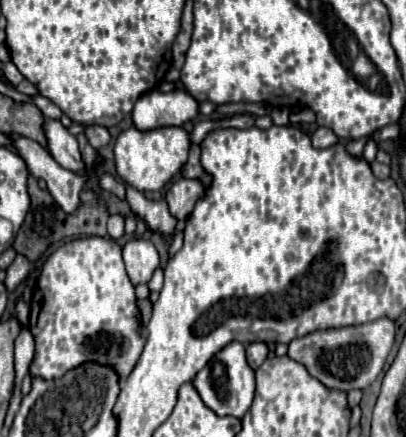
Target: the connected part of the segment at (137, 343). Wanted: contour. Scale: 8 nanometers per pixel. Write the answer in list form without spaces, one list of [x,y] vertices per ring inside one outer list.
[[[72,239],[46,257],[34,289],[30,331],[36,339],[32,377],[58,379],[82,361],[114,365],[122,381],[130,375],[144,349],[144,335],[138,329],[134,285],[126,275],[120,245],[114,239]]]

